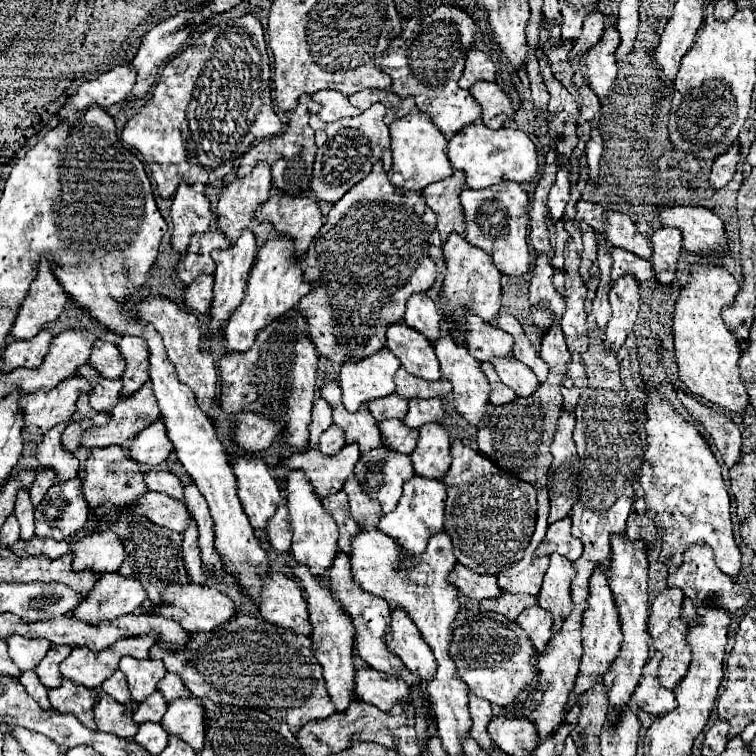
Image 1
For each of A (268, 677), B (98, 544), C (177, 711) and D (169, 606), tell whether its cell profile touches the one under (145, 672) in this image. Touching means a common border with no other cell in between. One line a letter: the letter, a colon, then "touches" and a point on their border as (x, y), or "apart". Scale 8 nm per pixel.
A: touches (160, 660)
B: apart
C: apart
D: apart

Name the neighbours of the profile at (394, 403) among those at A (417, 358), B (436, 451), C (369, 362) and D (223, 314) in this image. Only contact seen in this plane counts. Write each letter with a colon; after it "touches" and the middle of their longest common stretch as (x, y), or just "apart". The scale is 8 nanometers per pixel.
A: apart
B: apart
C: touches (380, 397)
D: apart

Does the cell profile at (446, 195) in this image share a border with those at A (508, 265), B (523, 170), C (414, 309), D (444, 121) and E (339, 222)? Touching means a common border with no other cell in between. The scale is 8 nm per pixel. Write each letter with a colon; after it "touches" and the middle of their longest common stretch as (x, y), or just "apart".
A: touches (463, 209)
B: touches (464, 174)
C: apart
D: apart
E: touches (430, 208)

